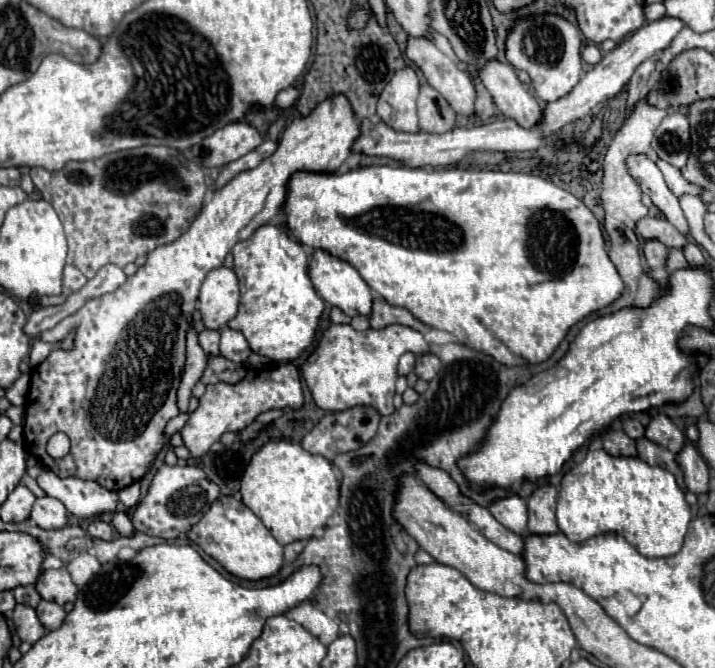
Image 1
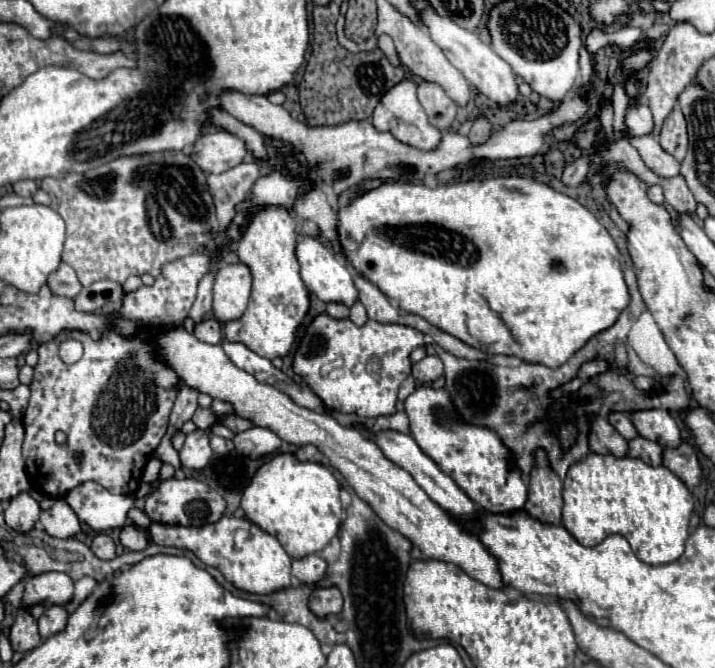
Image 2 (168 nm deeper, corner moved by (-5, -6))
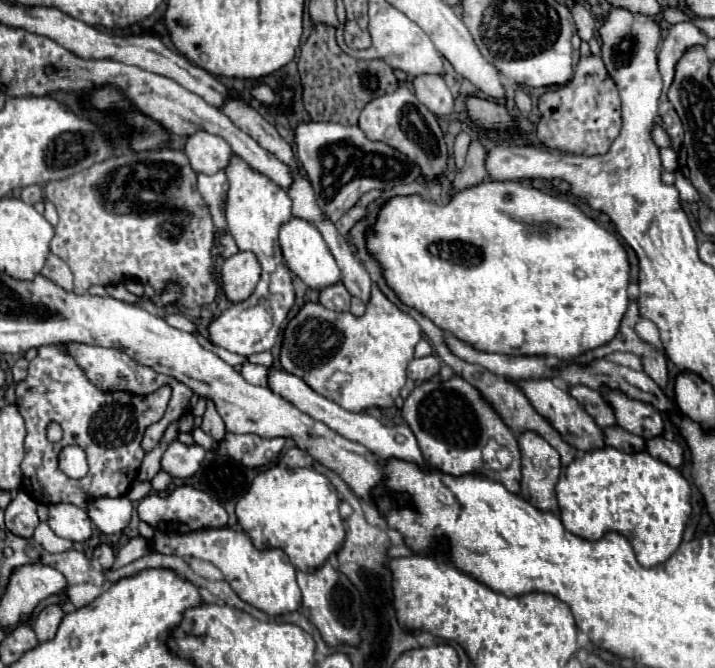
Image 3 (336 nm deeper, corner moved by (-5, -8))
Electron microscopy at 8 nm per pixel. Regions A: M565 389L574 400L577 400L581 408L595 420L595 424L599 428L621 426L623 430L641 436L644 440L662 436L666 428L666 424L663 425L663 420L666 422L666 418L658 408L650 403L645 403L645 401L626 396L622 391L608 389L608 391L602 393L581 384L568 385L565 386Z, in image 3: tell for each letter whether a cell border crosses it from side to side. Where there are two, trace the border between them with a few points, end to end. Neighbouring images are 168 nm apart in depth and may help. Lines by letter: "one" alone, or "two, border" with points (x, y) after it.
A: two, border (604, 393), (604, 399), (615, 416), (616, 424)

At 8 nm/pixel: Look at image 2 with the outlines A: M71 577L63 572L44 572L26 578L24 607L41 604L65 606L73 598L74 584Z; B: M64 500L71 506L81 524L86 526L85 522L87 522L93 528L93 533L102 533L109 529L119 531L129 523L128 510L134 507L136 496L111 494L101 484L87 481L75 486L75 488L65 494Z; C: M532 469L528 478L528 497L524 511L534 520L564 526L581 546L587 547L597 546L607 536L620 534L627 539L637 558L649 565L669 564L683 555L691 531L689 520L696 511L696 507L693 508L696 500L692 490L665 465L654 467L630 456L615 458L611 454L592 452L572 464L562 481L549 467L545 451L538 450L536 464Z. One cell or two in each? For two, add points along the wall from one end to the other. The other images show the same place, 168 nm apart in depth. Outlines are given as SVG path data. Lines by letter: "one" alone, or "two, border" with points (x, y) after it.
A: one
B: one
C: two, border (562, 481), (562, 491), (560, 493), (562, 496), (561, 524)

